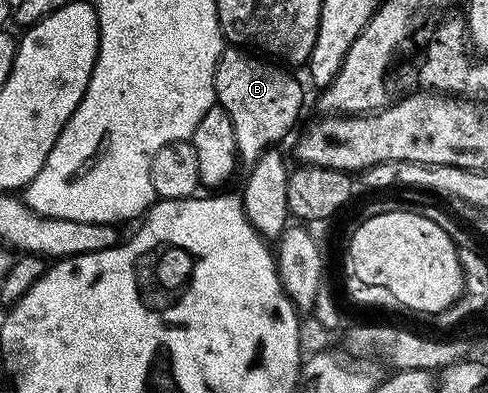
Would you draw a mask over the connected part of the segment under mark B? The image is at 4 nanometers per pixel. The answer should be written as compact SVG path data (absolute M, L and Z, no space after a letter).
M237 46L226 47L219 58L217 70L214 74L215 97L218 105L229 114L233 122L234 137L237 141L237 148L240 163L247 168L255 164L261 153L269 147L278 145L294 126L299 118L303 106L303 88L300 82L291 74L288 69L271 66L261 62L260 57L245 51Z

